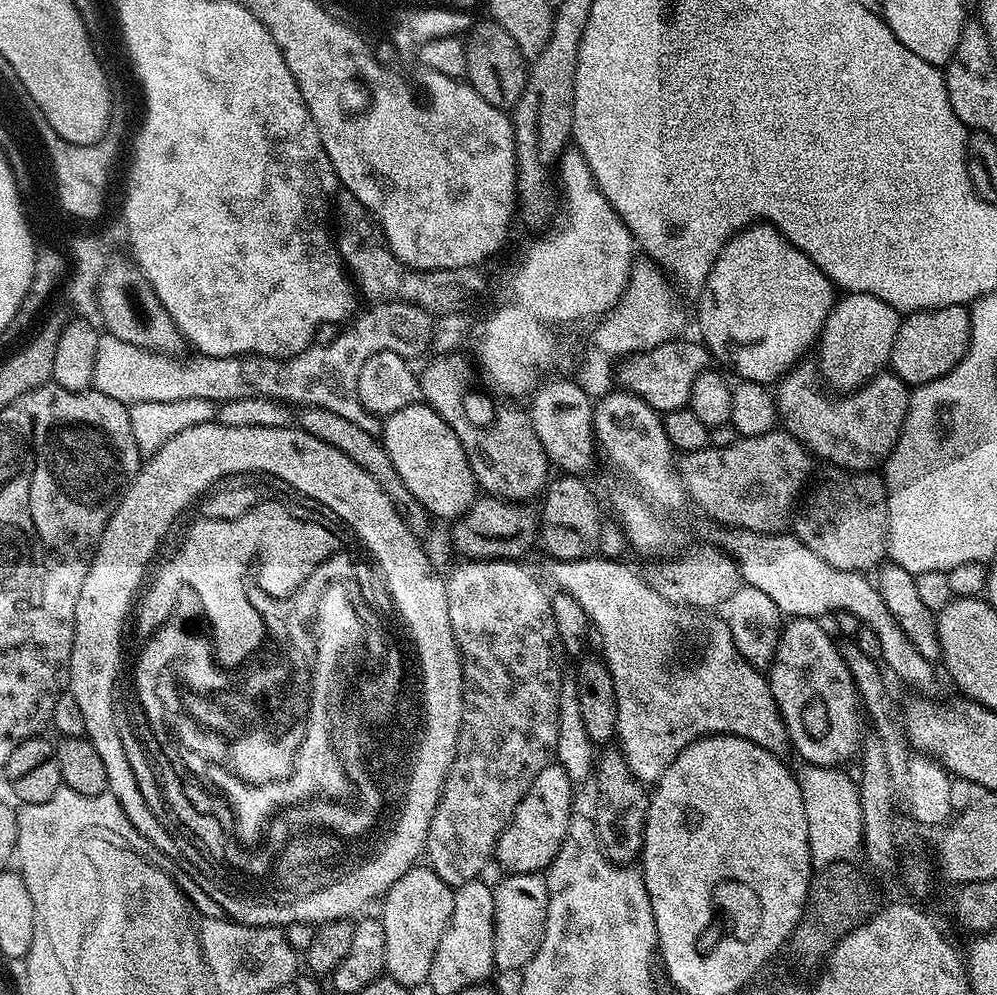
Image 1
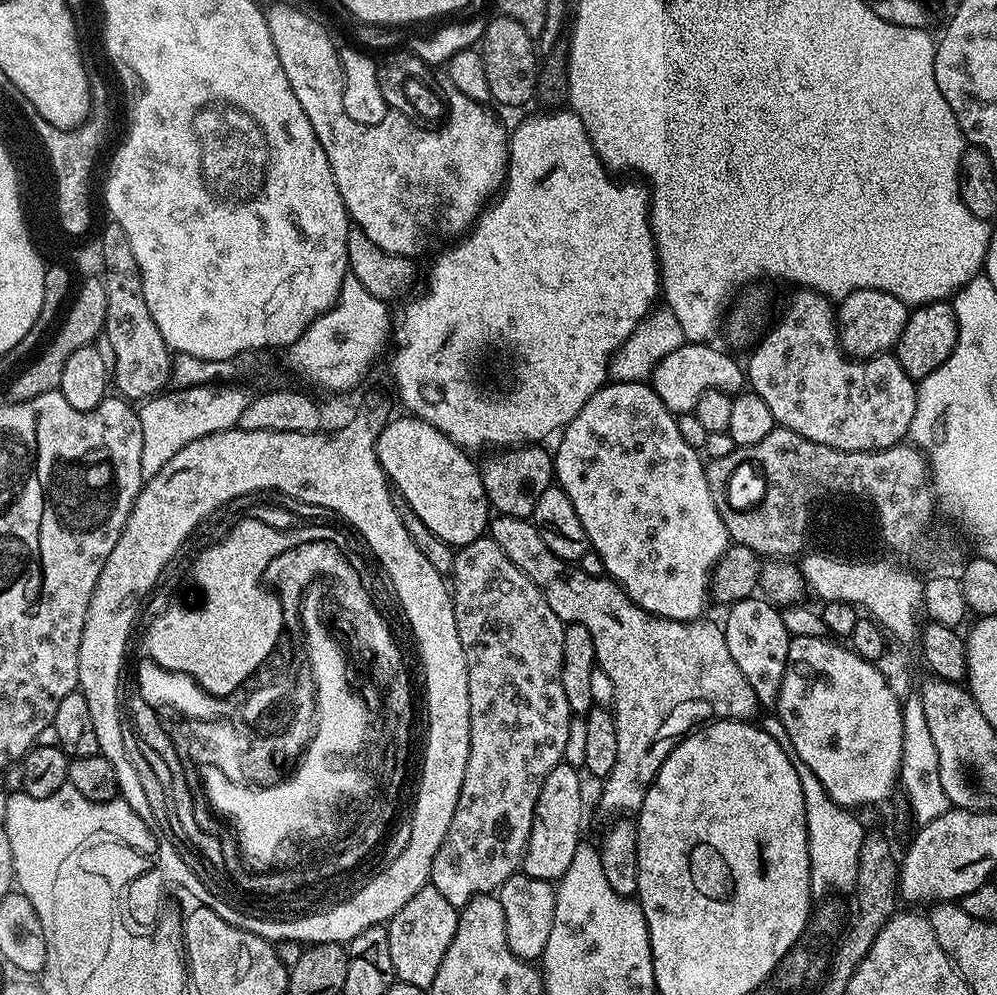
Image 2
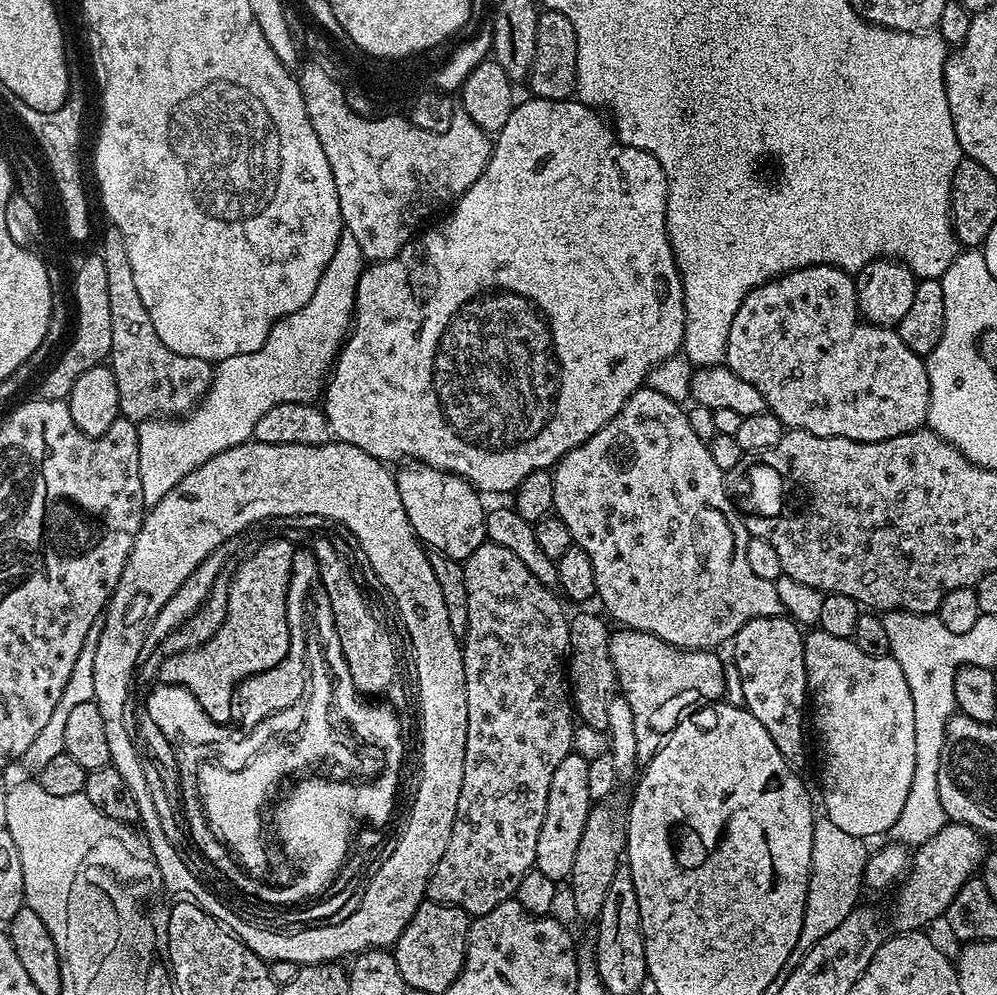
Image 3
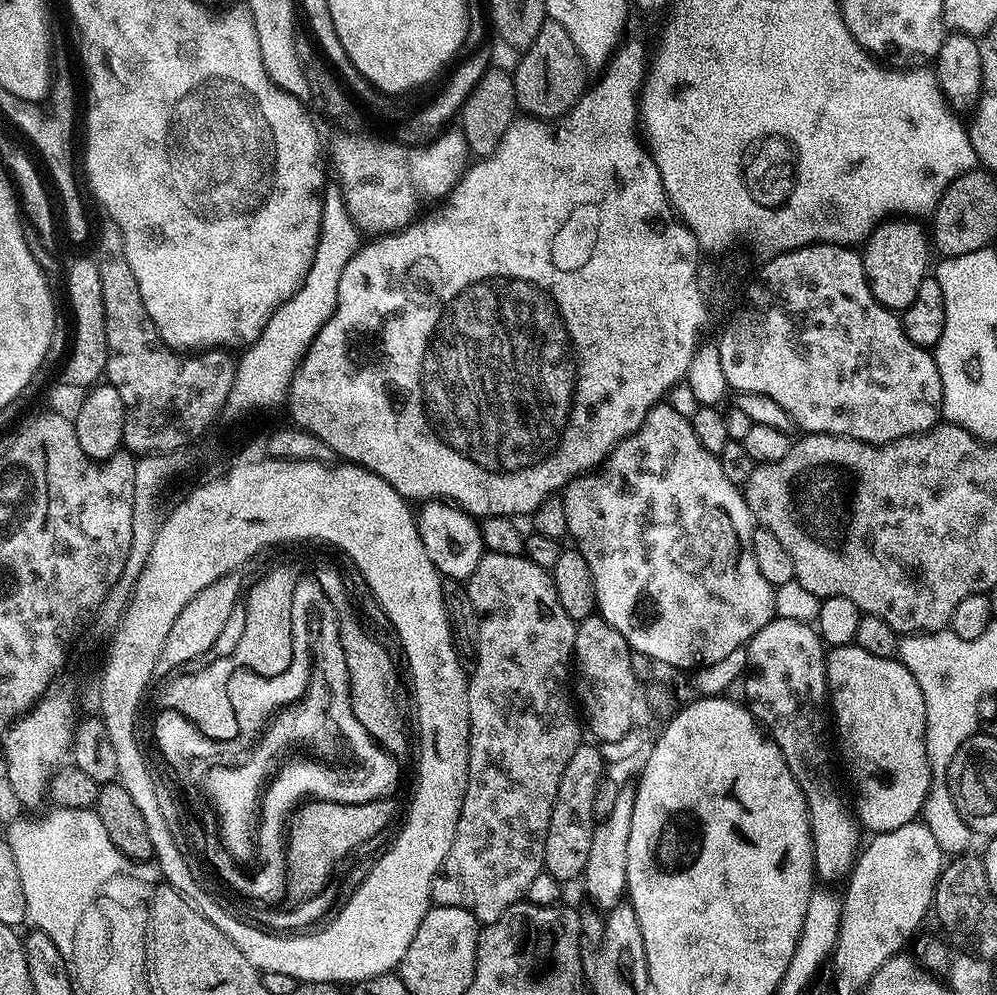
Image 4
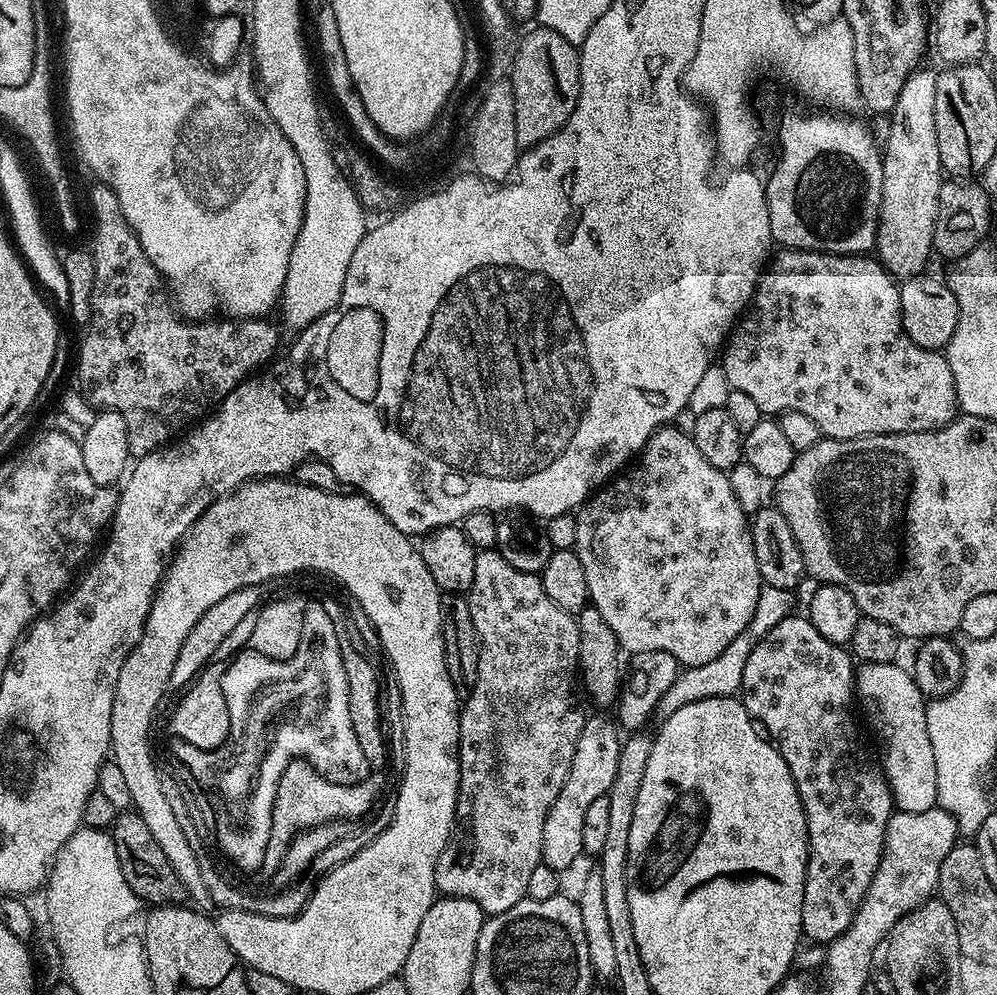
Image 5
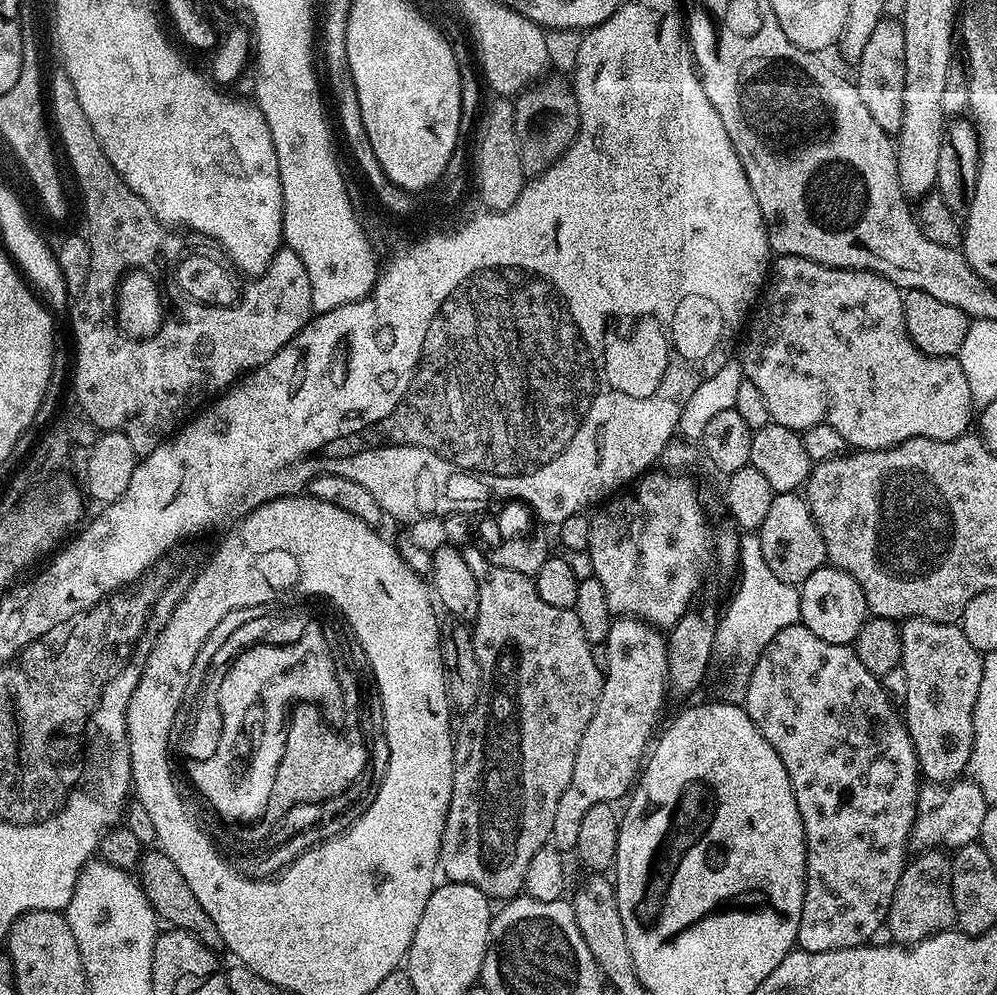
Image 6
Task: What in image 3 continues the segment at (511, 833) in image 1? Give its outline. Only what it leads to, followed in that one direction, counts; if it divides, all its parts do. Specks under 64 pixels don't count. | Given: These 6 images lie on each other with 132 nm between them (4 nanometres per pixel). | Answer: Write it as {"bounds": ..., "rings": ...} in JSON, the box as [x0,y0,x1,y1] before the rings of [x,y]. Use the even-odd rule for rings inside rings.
{"bounds":[535,752,593,882],"rings":[[[576,752],[558,762],[554,778],[550,782],[550,798],[546,798],[546,818],[542,818],[542,830],[538,830],[538,850],[535,871],[557,882],[567,881],[572,875],[574,854],[578,854],[578,842],[582,842],[582,830],[586,830],[588,811],[593,806],[590,790],[586,790],[588,761]]]}

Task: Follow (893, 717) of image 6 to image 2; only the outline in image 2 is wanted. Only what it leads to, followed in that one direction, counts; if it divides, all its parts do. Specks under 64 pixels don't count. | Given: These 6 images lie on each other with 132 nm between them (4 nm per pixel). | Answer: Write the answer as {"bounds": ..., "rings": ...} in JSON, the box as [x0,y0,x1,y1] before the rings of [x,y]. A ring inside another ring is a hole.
{"bounds":[722,599,790,706],"rings":[[[767,599],[737,600],[727,609],[728,617],[722,620],[726,646],[738,662],[738,670],[750,682],[750,687],[761,706],[772,706],[780,695],[782,674],[786,674],[786,654],[790,650],[790,637],[780,617],[781,609]]]}

